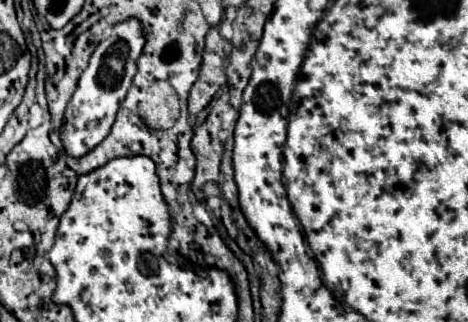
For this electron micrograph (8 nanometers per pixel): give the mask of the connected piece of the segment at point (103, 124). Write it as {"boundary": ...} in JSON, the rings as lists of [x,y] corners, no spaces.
{"boundary":[[[127,18],[123,22],[117,22],[111,30],[111,36],[99,42],[89,60],[87,70],[81,74],[73,98],[67,104],[65,122],[61,128],[61,140],[65,144],[67,154],[79,158],[93,150],[109,134],[115,122],[115,114],[119,110],[119,102],[127,96],[127,90],[131,88],[133,78],[137,74],[137,60],[143,54],[145,42],[145,26],[139,18]]]}

